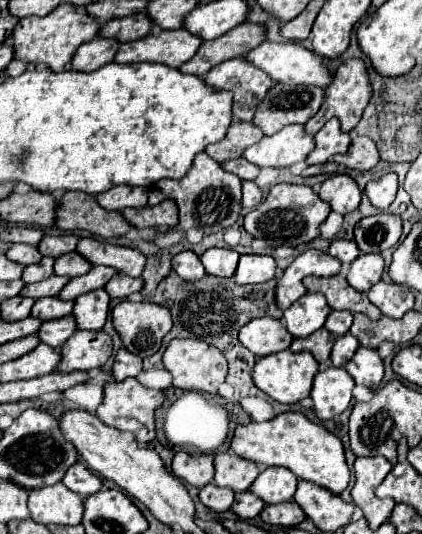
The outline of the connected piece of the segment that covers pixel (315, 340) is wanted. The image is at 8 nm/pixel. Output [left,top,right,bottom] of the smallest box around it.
[290,327,336,363]

